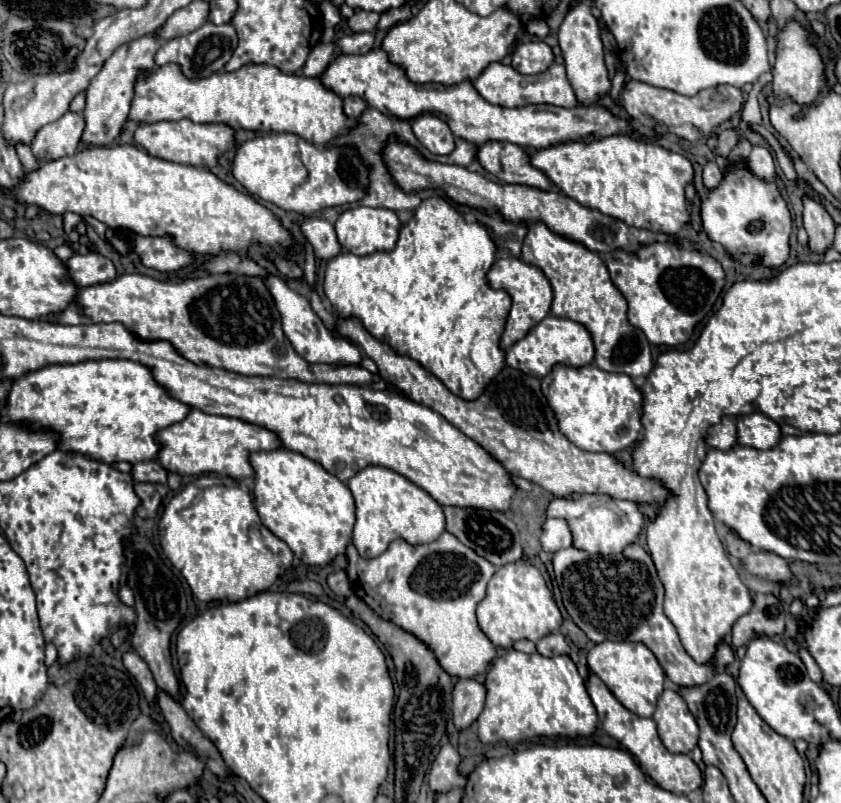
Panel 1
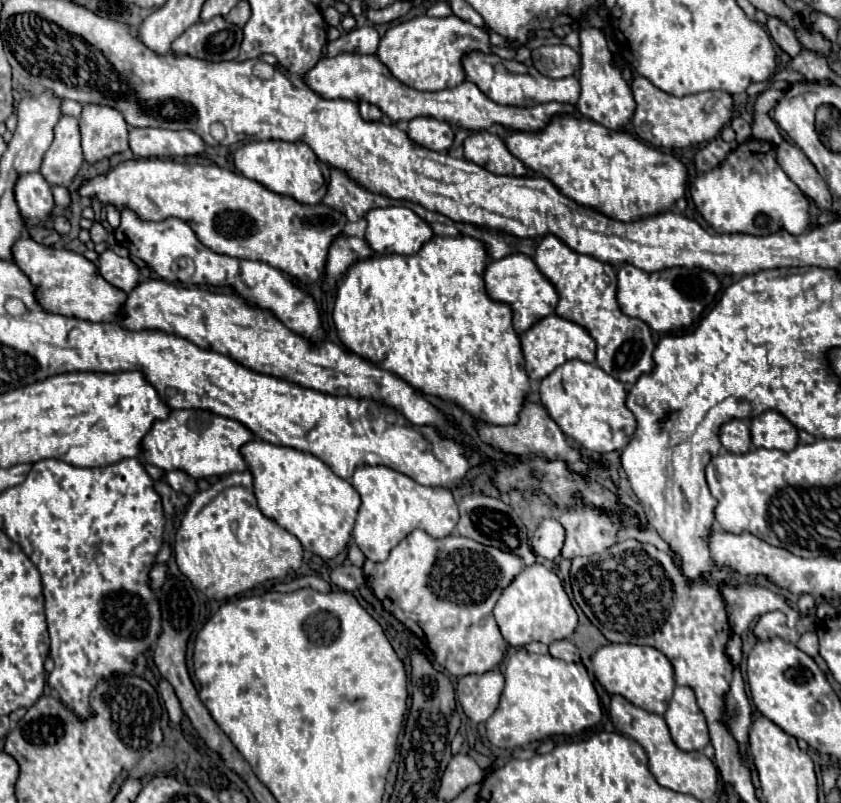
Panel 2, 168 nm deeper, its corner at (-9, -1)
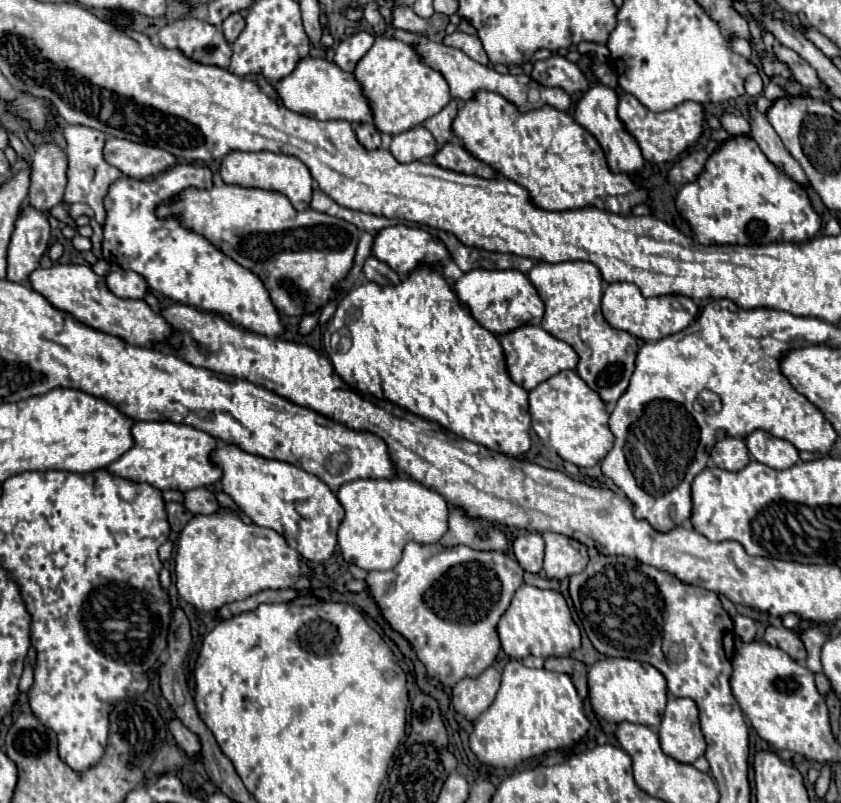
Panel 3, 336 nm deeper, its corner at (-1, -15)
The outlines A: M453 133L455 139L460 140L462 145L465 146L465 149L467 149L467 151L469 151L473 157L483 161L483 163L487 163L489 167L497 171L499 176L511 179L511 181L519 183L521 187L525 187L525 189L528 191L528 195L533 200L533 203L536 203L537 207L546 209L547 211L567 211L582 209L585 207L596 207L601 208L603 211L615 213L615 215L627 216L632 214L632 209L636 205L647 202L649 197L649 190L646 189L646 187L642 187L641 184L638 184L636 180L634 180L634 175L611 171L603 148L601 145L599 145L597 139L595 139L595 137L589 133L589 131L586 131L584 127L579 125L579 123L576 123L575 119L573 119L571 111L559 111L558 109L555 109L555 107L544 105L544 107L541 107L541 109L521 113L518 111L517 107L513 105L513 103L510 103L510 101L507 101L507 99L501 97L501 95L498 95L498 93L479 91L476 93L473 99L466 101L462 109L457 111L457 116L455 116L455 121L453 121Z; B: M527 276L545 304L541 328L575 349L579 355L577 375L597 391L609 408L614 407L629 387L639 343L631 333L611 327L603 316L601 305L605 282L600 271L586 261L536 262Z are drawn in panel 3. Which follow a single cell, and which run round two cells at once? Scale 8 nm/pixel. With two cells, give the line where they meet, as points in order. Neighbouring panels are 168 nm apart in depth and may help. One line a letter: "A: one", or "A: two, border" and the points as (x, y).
A: one
B: one

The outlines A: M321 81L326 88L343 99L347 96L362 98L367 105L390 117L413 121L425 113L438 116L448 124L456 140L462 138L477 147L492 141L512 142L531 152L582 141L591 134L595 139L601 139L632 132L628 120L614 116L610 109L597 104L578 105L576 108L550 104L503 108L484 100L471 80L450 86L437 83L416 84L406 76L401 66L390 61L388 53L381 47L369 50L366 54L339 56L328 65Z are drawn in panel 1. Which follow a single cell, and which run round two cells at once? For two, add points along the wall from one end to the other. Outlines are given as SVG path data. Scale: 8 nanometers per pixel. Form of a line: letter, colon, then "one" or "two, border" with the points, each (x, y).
A: one

